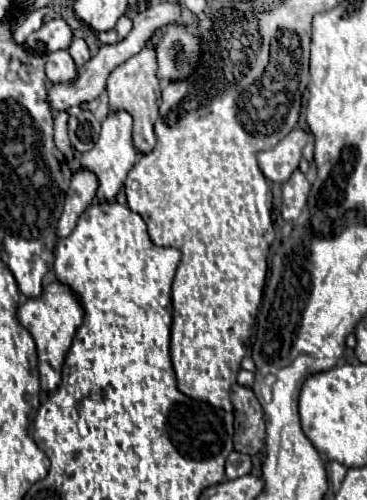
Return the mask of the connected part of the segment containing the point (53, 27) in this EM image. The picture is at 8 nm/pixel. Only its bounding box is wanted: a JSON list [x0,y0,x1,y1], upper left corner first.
[25,18,73,52]

